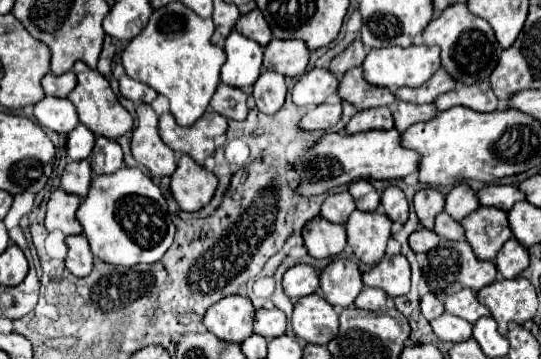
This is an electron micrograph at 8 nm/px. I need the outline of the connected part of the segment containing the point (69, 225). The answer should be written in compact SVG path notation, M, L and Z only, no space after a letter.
M55 189L47 201L47 213L45 213L45 227L47 231L63 231L65 235L79 235L81 225L75 217L79 205L79 197L73 193L67 193L63 189Z

